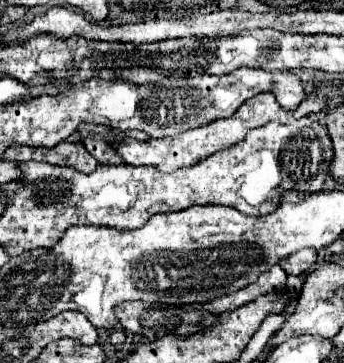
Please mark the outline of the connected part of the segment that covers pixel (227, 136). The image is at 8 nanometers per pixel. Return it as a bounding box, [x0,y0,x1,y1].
[115,93,325,173]

